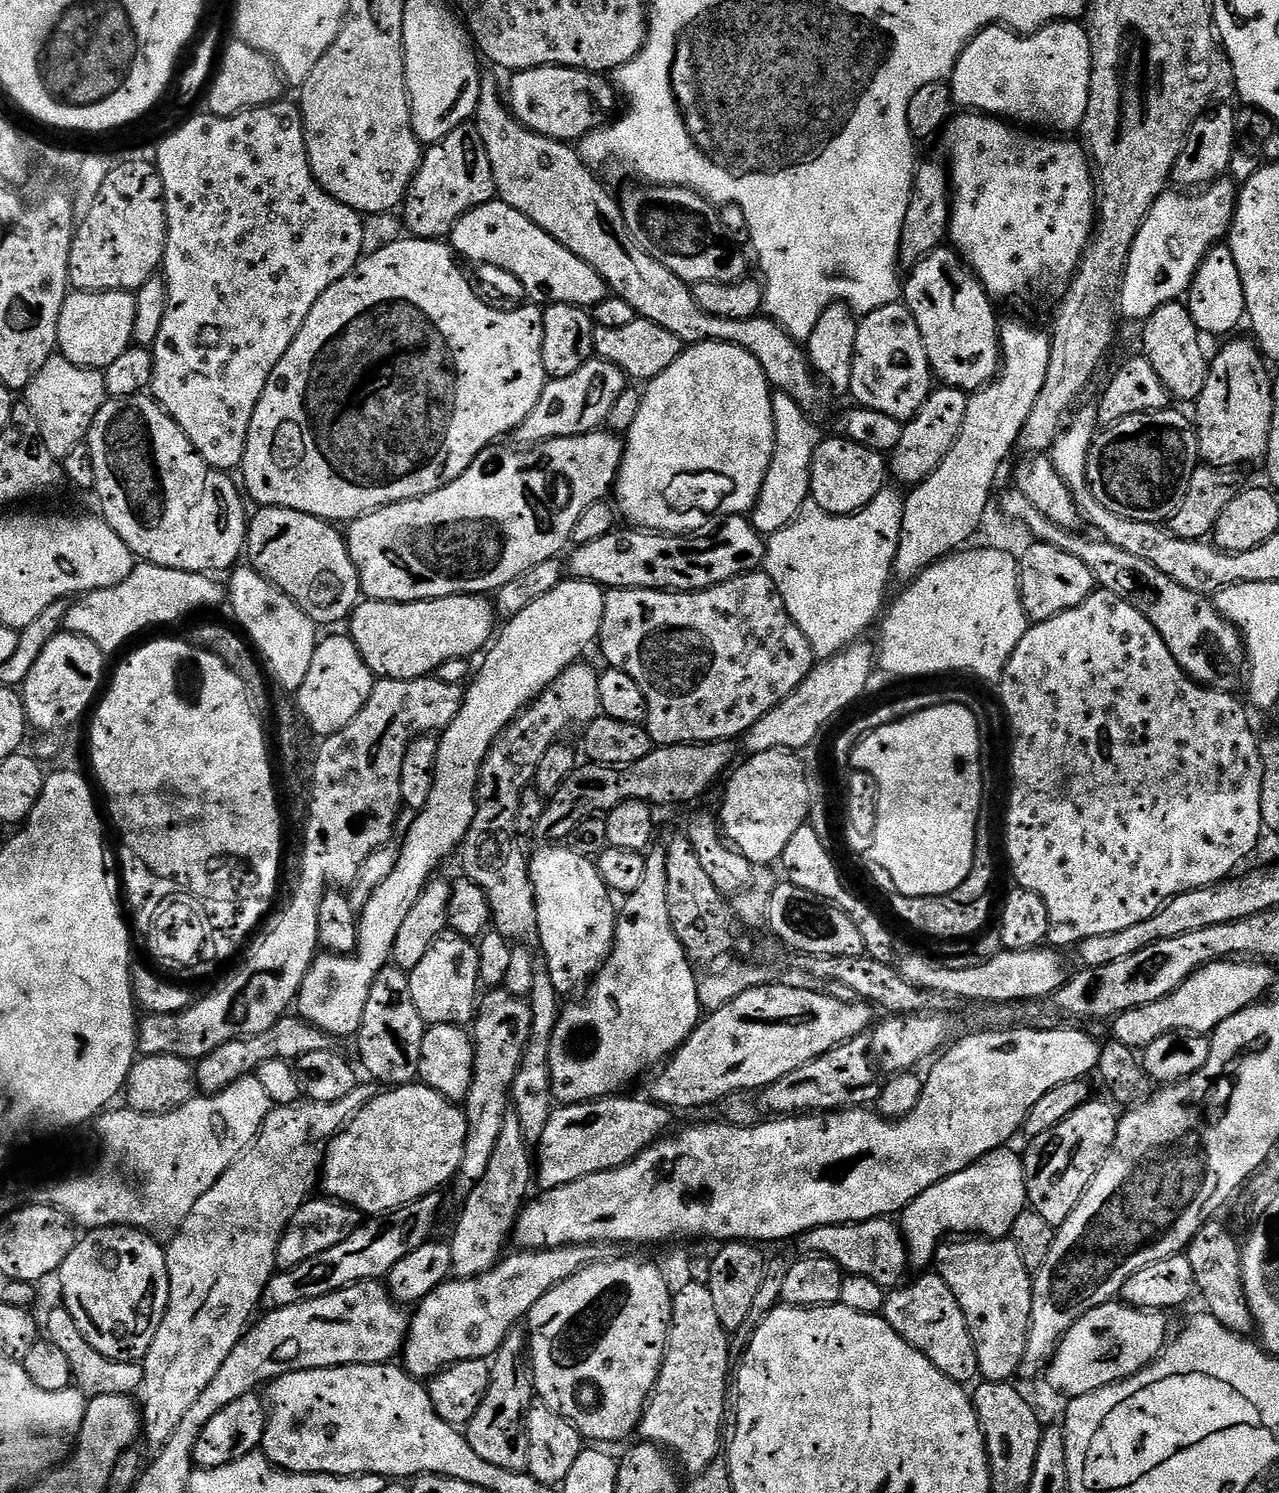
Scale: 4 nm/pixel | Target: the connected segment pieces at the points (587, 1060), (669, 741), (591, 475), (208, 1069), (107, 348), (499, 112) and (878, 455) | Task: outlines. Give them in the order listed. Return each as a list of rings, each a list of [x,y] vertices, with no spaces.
[[[666,847],[655,848],[645,855],[646,870],[638,887],[629,896],[623,897],[619,905],[616,937],[608,961],[587,985],[584,1000],[577,1004],[565,1003],[561,1007],[550,1038],[552,1094],[560,1104],[581,1104],[623,1093],[627,1089],[624,1087],[635,1076],[648,1071],[651,1073],[657,1066],[663,1065],[673,1052],[683,1046],[686,1038],[690,1038],[702,1019],[697,969],[688,959],[682,942],[678,942],[670,922],[670,902],[666,894]]]
[[[763,570],[748,572],[745,576],[739,576],[730,582],[722,582],[718,586],[707,588],[701,592],[674,592],[658,588],[613,588],[605,591],[599,648],[601,654],[608,659],[607,667],[622,670],[626,674],[630,674],[630,678],[634,678],[634,682],[638,682],[648,707],[646,727],[653,745],[656,746],[709,744],[715,740],[735,741],[737,738],[743,737],[752,729],[754,722],[758,722],[767,712],[774,710],[774,706],[778,706],[786,698],[790,698],[790,694],[794,694],[794,690],[798,690],[800,683],[812,673],[814,667],[812,644],[806,638],[806,634],[802,634],[802,630],[798,630],[794,618],[790,618],[790,614],[786,610],[786,602],[782,602],[782,594],[778,594],[778,586]]]
[[[611,430],[587,432],[581,436],[560,436],[556,440],[545,440],[542,444],[528,446],[523,450],[500,447],[504,446],[493,446],[482,450],[482,454],[474,458],[472,465],[458,478],[454,478],[454,482],[442,486],[442,490],[434,490],[434,494],[426,494],[420,500],[403,500],[397,504],[388,504],[385,508],[375,508],[347,525],[346,539],[350,558],[360,571],[360,591],[367,599],[409,604],[415,600],[433,600],[461,594],[495,593],[502,586],[506,586],[506,582],[514,582],[518,574],[526,574],[530,566],[538,566],[538,562],[546,562],[561,555],[559,552],[563,550],[564,544],[569,543],[571,531],[574,530],[575,523],[582,517],[583,512],[595,503],[603,501],[613,491],[624,457],[624,440]]]
[[[286,1014],[270,1030],[263,1034],[243,1036],[234,1042],[226,1042],[226,1046],[218,1046],[218,1050],[210,1050],[202,1059],[195,1061],[196,1086],[201,1093],[215,1094],[238,1082],[243,1076],[255,1074],[262,1066],[262,1062],[286,1060],[294,1062],[306,1054],[315,1052],[330,1052],[334,1048],[334,1038],[329,1032],[316,1028],[299,1014]]]
[[[69,291],[66,302],[62,302],[62,314],[58,314],[56,346],[59,355],[79,368],[108,368],[110,362],[133,347],[135,309],[136,298],[131,292]]]
[[[485,75],[480,82],[480,97],[477,100],[474,123],[478,134],[482,134],[482,146],[486,146],[486,154],[490,157],[490,170],[494,174],[494,186],[496,196],[504,203],[514,206],[518,214],[526,214],[530,222],[534,222],[550,238],[562,242],[566,250],[578,254],[582,262],[590,262],[594,270],[608,283],[608,291],[611,295],[622,298],[634,306],[637,317],[641,320],[654,322],[654,326],[662,326],[662,330],[670,330],[686,346],[701,344],[707,340],[714,342],[726,342],[734,346],[742,346],[762,366],[769,385],[775,391],[785,392],[805,410],[812,410],[816,404],[816,388],[818,380],[808,363],[808,353],[797,341],[793,340],[783,328],[761,314],[752,316],[749,320],[723,320],[714,314],[706,314],[698,302],[692,297],[692,285],[688,284],[674,270],[666,270],[658,258],[650,258],[642,246],[632,241],[630,230],[624,221],[624,215],[620,209],[617,197],[611,196],[604,189],[604,184],[599,180],[597,173],[585,164],[580,157],[579,151],[571,143],[554,138],[546,138],[516,121],[512,113],[506,107],[502,88],[496,85],[492,76]]]
[[[837,434],[832,438],[824,438],[814,451],[810,470],[810,500],[832,516],[853,516],[855,512],[862,511],[878,493],[885,491],[884,479],[889,479],[890,468],[885,453],[867,448],[859,439]]]

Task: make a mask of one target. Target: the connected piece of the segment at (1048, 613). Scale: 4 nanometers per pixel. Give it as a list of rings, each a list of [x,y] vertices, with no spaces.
[[[1034,542],[1018,560],[1020,566],[1020,597],[1029,621],[1049,620],[1082,602],[1097,587],[1094,574],[1074,558],[1074,554],[1064,553],[1052,545]]]

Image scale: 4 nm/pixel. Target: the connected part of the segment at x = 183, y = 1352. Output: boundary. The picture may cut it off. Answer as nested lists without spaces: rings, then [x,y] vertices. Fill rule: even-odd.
[[[361,1083],[350,1090],[346,1098],[338,1098],[338,1102],[304,1098],[294,1104],[273,1107],[253,1143],[218,1178],[214,1186],[202,1194],[198,1202],[194,1202],[194,1210],[190,1210],[188,1217],[180,1224],[176,1237],[167,1241],[168,1277],[172,1289],[162,1326],[158,1326],[158,1334],[154,1334],[154,1342],[150,1342],[150,1350],[142,1361],[144,1381],[138,1393],[142,1405],[142,1436],[145,1441],[148,1439],[152,1450],[159,1450],[170,1442],[170,1434],[178,1430],[178,1422],[182,1422],[190,1406],[194,1406],[198,1394],[210,1386],[222,1362],[230,1358],[230,1350],[238,1346],[253,1323],[257,1315],[256,1307],[261,1307],[266,1286],[278,1271],[276,1255],[284,1231],[288,1229],[294,1214],[313,1195],[312,1187],[315,1184],[317,1187],[321,1179],[328,1143],[344,1131],[348,1121],[378,1095],[377,1089],[372,1089],[373,1085],[368,1084]]]

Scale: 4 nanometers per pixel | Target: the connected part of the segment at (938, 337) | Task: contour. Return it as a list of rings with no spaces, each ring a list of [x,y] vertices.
[[[948,246],[934,249],[926,259],[911,269],[909,280],[902,284],[902,303],[914,314],[918,330],[922,334],[922,346],[926,346],[926,358],[932,367],[932,375],[941,385],[961,388],[963,392],[973,393],[984,388],[996,379],[1002,357],[1000,355],[1000,324],[992,309],[993,297],[976,279],[971,268],[960,259],[960,253]]]

